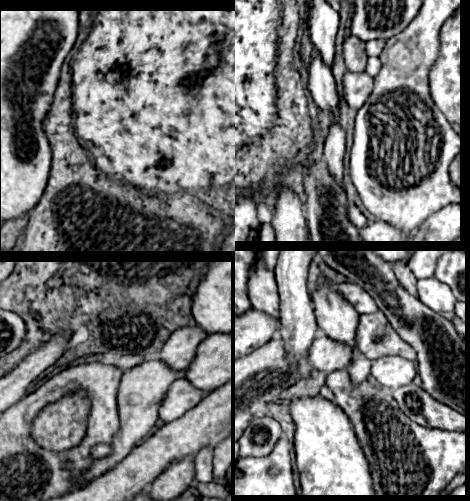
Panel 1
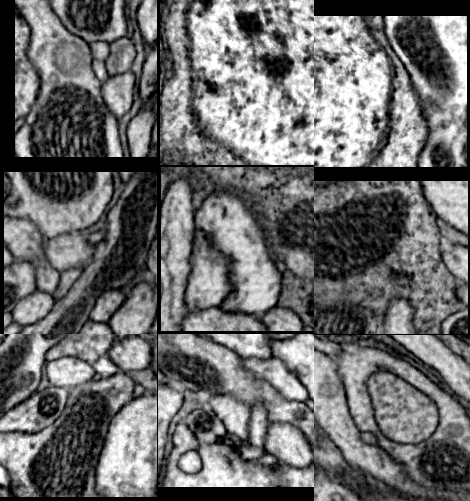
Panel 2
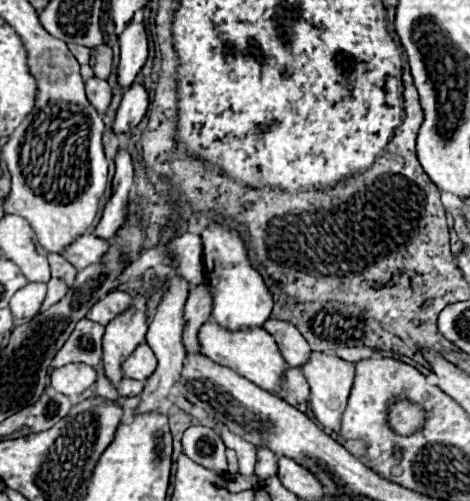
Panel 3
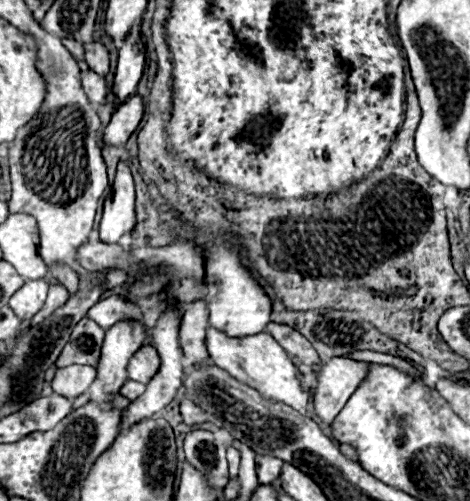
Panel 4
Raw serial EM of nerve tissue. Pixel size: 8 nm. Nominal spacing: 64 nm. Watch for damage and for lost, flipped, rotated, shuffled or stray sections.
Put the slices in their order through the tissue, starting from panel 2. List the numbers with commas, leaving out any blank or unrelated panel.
2, 1, 3, 4

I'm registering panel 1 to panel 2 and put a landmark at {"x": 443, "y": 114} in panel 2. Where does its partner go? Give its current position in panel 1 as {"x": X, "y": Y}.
{"x": 23, "y": 110}

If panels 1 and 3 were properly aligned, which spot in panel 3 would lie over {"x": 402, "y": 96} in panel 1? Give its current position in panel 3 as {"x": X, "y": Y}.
{"x": 56, "y": 106}

